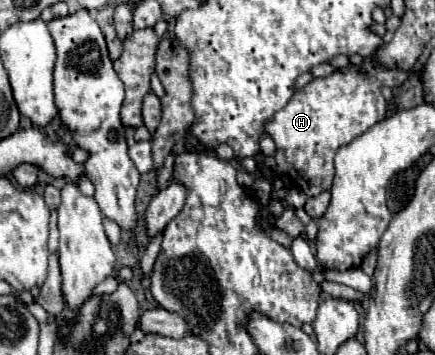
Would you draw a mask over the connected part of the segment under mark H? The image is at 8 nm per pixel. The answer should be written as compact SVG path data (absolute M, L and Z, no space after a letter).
M371 54L361 64L349 64L325 78L311 80L265 124L265 134L269 134L277 146L275 172L289 176L307 196L319 196L323 190L329 190L335 176L335 152L383 120L387 102L381 88L397 88L407 78L409 72L387 68L375 54Z

